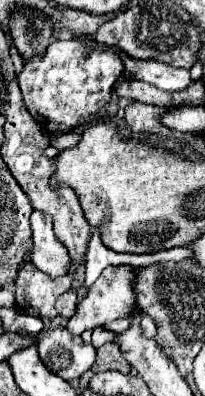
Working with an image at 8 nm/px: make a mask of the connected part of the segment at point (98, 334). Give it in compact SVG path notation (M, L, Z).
M99 327L99 329L93 331L93 345L95 345L95 347L99 347L101 343L109 343L109 341L111 341L111 343L115 341L115 333L113 333L113 331L105 331L103 327Z

